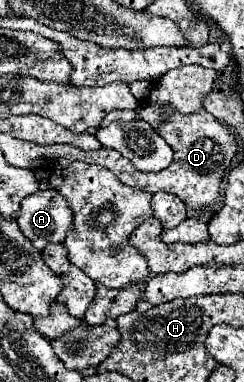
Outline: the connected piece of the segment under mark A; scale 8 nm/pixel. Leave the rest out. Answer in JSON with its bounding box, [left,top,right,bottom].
[18,190,72,250]

